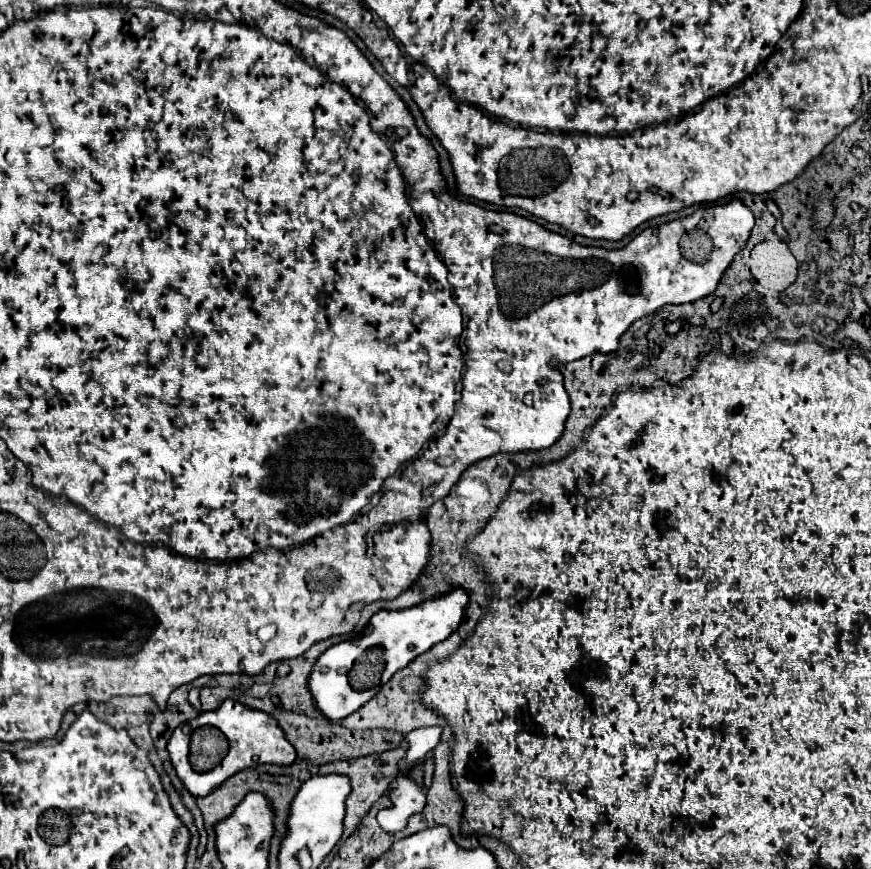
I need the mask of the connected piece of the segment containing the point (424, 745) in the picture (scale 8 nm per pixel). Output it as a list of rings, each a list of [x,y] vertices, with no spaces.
[[[422,728],[422,730],[412,730],[410,734],[406,734],[406,740],[410,744],[404,764],[402,764],[402,772],[406,772],[408,768],[412,768],[418,762],[424,762],[426,754],[430,754],[434,750],[434,746],[440,742],[440,728]]]

